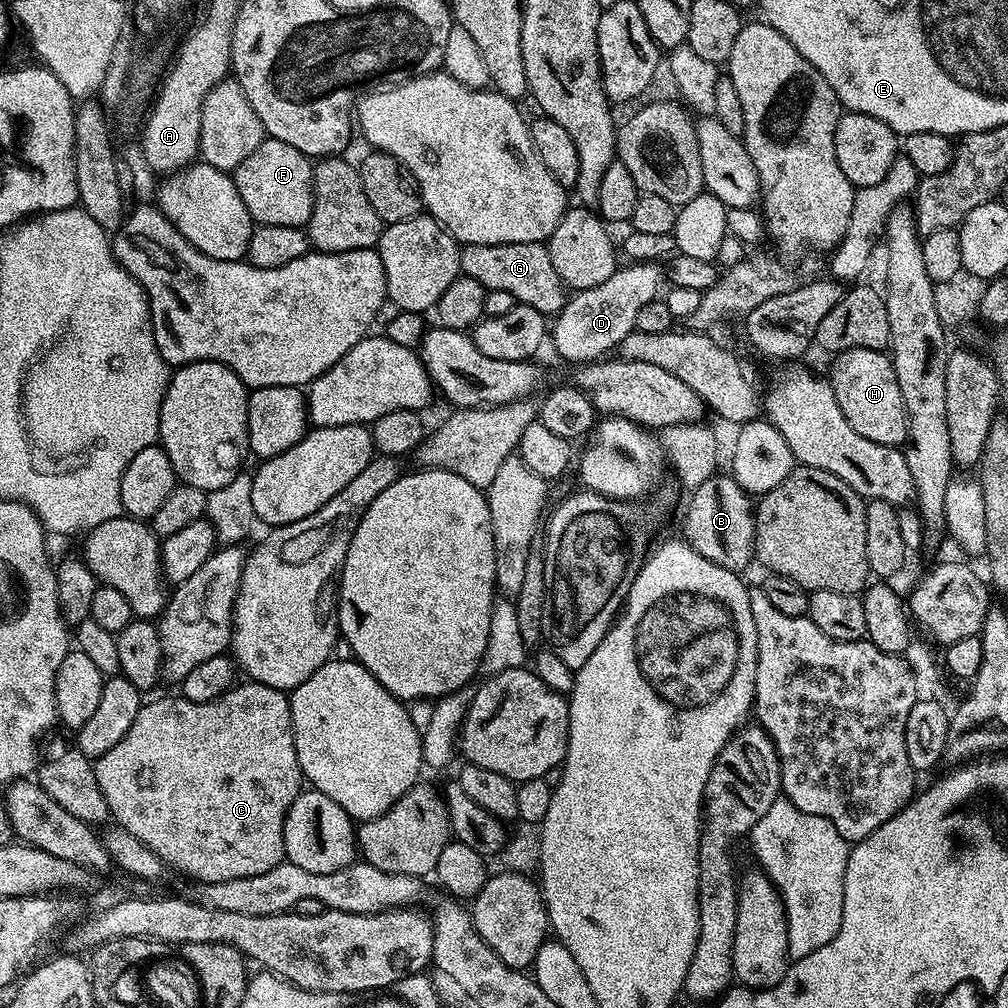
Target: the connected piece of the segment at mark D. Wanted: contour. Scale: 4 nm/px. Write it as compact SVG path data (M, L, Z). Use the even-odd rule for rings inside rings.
M628 262L617 267L606 282L598 286L579 289L575 294L569 295L565 299L563 308L555 313L553 322L550 324L550 344L556 347L556 352L564 360L569 360L569 365L590 364L593 360L603 360L609 355L611 350L619 349L620 344L626 338L626 334L636 331L638 313L642 311L642 306L646 302L657 299L661 295L662 287L660 283L665 283L666 276L661 265L656 262Z

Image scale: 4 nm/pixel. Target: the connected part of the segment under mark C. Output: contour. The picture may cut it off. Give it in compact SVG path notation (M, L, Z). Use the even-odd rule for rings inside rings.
M255 682L237 683L210 702L190 702L183 695L168 696L165 700L152 700L143 705L134 718L134 726L126 730L122 742L113 746L95 761L94 767L98 786L106 798L108 815L119 827L126 829L142 846L148 846L169 869L177 868L188 876L200 880L201 885L214 882L230 882L234 878L250 878L254 874L266 874L274 866L285 863L284 855L284 819L305 783L304 774L300 771L298 754L292 737L292 711L290 696L287 691L271 688Z

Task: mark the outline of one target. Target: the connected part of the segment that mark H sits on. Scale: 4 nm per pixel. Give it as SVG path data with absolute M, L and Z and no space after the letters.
M855 348L835 353L833 360L836 361L832 364L830 383L834 390L834 398L838 398L838 406L842 406L842 414L846 414L846 422L850 422L850 426L854 426L854 430L858 430L858 434L862 434L862 438L870 442L903 445L908 439L908 422L904 415L902 390L898 390L898 378L894 374L891 359L878 350Z

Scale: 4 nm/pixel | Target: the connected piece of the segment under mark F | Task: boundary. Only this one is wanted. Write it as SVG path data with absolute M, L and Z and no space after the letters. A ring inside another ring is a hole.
M265 138L258 150L234 169L234 179L242 202L246 202L246 210L257 225L304 228L314 206L313 171L313 161L294 150L294 146Z

